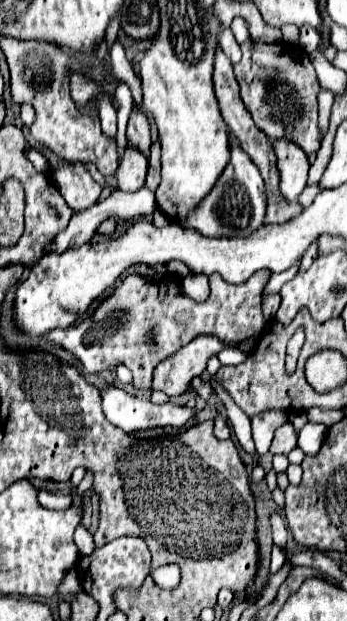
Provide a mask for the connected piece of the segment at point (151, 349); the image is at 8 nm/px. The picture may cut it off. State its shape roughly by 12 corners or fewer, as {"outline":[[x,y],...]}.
{"outline":[[271,271],[211,295],[177,275],[129,273],[87,317],[45,337],[87,373],[153,369],[193,337],[227,347],[259,335]]}

